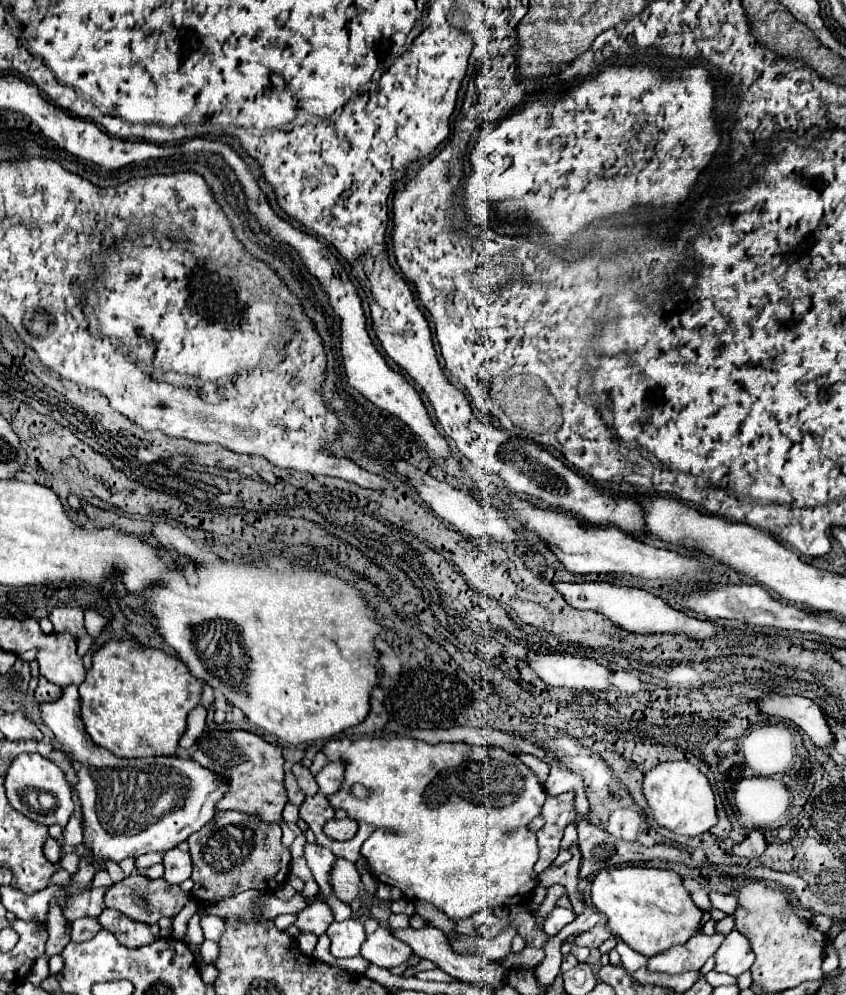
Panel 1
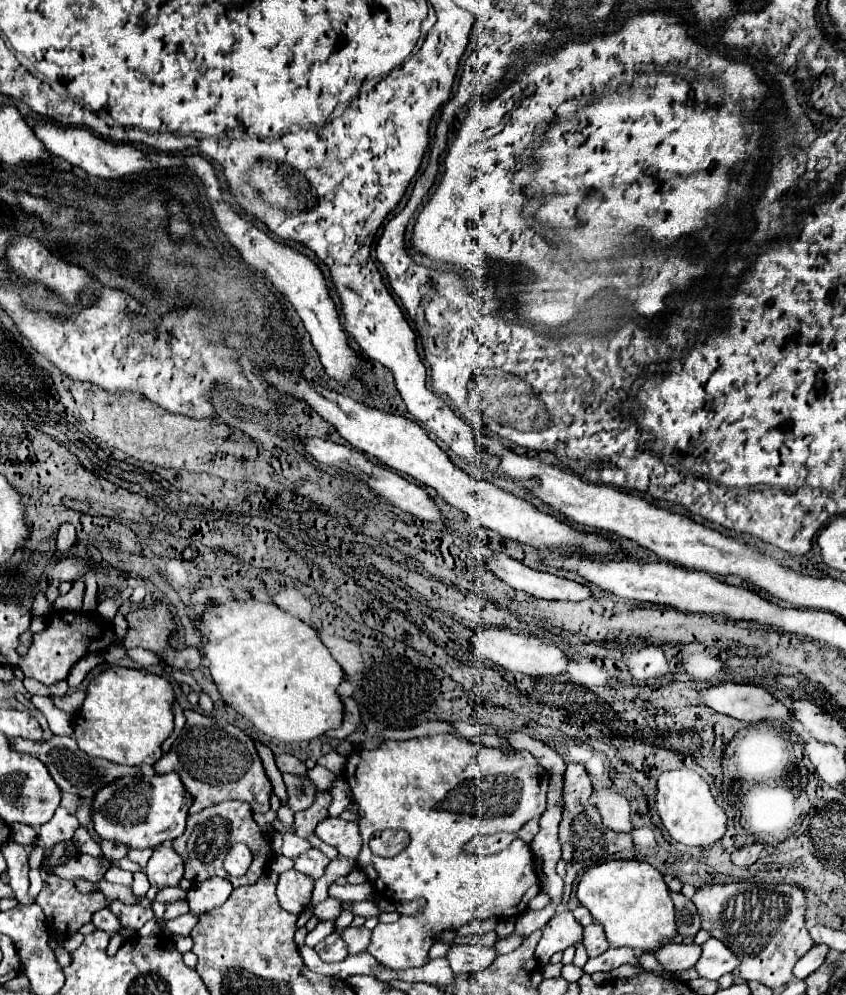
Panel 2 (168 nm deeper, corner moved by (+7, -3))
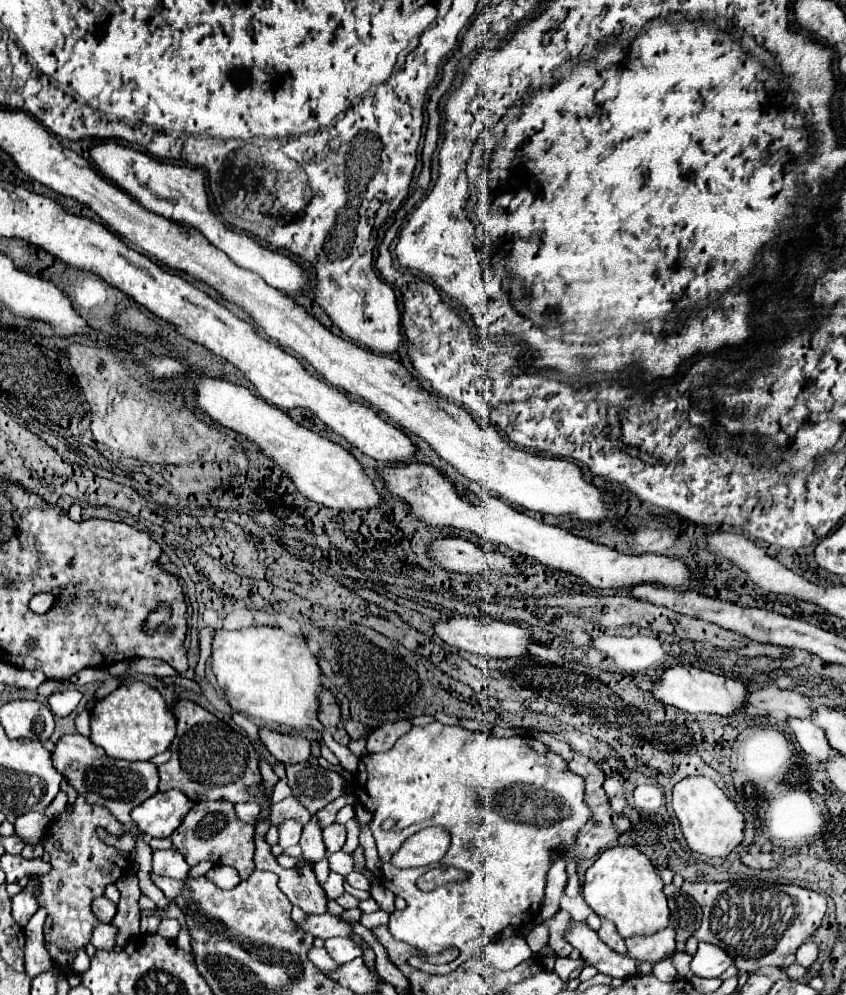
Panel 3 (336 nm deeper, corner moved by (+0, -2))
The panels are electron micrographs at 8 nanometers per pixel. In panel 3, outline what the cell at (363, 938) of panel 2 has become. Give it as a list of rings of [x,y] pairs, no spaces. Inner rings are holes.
[[[330,913],[308,915],[306,921],[302,921],[302,923],[294,921],[294,929],[300,929],[300,931],[310,933],[320,939],[330,939],[330,937],[338,937],[338,935],[352,937],[352,927],[346,921],[342,921]]]

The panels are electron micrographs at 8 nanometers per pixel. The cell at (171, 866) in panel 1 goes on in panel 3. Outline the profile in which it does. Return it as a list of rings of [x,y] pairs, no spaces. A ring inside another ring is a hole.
[[[158,849],[154,853],[154,873],[158,875],[166,875],[172,879],[184,879],[188,875],[190,867],[188,863],[180,857],[180,853],[176,849]]]

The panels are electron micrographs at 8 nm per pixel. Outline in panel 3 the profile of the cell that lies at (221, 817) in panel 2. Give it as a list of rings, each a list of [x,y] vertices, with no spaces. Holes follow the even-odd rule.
[[[228,801],[196,803],[170,839],[190,867],[198,865],[202,859],[210,859],[216,865],[236,867],[242,879],[254,871],[254,827],[240,821],[234,805]]]

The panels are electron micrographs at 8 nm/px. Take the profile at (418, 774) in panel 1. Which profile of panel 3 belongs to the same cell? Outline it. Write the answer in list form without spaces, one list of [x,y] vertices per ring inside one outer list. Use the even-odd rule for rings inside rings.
[[[432,721],[426,727],[412,727],[386,753],[364,755],[358,765],[356,785],[356,797],[360,799],[360,803],[366,809],[374,809],[370,831],[374,833],[378,855],[384,863],[380,881],[386,889],[390,889],[394,895],[404,897],[408,903],[404,911],[394,911],[390,915],[388,927],[392,937],[418,947],[428,955],[436,955],[448,947],[458,947],[460,951],[460,957],[456,957],[452,963],[438,967],[428,965],[418,957],[408,959],[408,965],[430,975],[446,975],[454,971],[458,965],[486,947],[504,927],[512,923],[524,925],[528,919],[534,921],[544,899],[552,853],[560,851],[560,857],[568,857],[568,847],[578,837],[580,829],[592,819],[592,811],[584,803],[584,779],[572,773],[566,761],[540,741],[532,737],[496,737],[494,733],[468,731],[458,725],[442,725],[438,721]],[[384,817],[394,819],[396,827],[390,831],[382,831],[380,819]],[[430,825],[444,827],[452,837],[450,851],[444,855],[444,859],[440,863],[416,869],[394,867],[390,863],[392,853],[404,843],[406,837]],[[438,865],[464,869],[468,873],[468,879],[462,883],[448,883],[432,891],[420,891],[416,887],[416,879]]]

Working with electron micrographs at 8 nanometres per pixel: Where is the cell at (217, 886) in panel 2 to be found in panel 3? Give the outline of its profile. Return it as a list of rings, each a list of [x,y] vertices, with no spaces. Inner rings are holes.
[[[214,865],[214,867],[206,873],[206,877],[208,877],[212,883],[216,883],[220,889],[232,889],[232,887],[236,887],[236,885],[240,883],[238,871],[236,871],[234,867],[224,867],[224,865]]]

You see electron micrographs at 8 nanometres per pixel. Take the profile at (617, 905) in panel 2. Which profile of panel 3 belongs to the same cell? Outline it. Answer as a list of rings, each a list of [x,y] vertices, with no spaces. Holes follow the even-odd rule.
[[[620,845],[602,851],[600,857],[588,867],[582,885],[582,897],[598,917],[610,919],[626,939],[634,935],[650,935],[668,925],[670,909],[662,887],[664,883],[648,857],[636,847]]]

